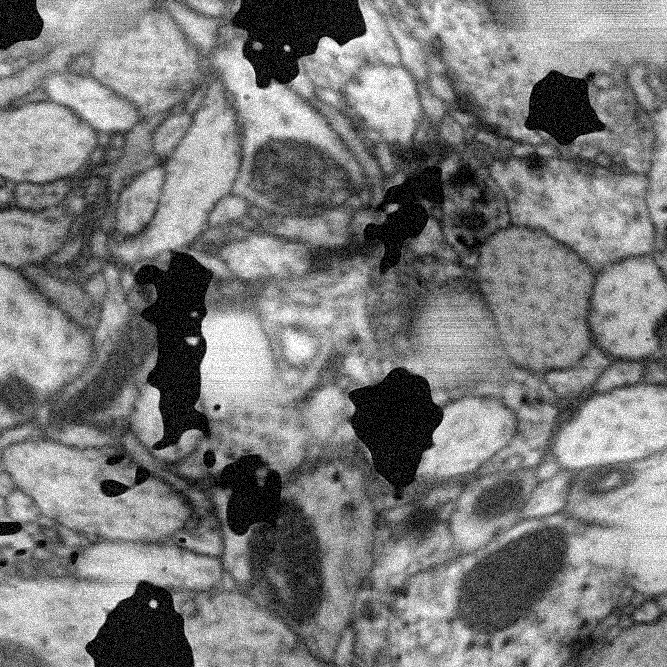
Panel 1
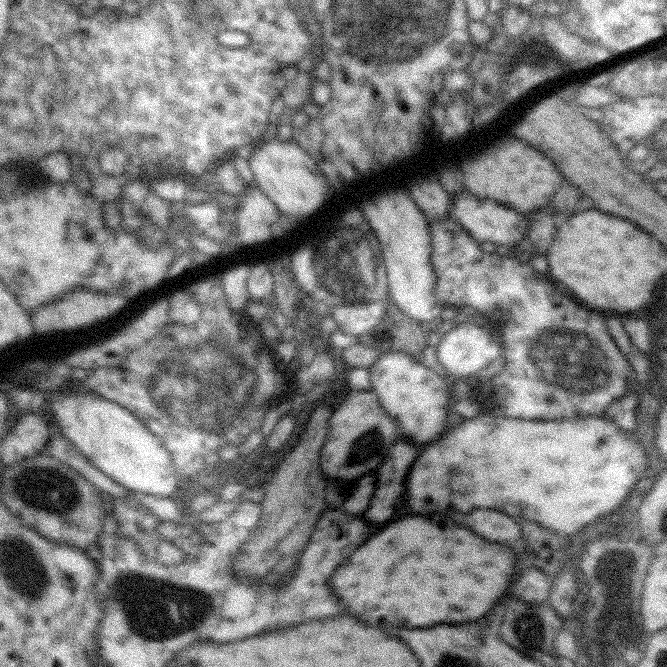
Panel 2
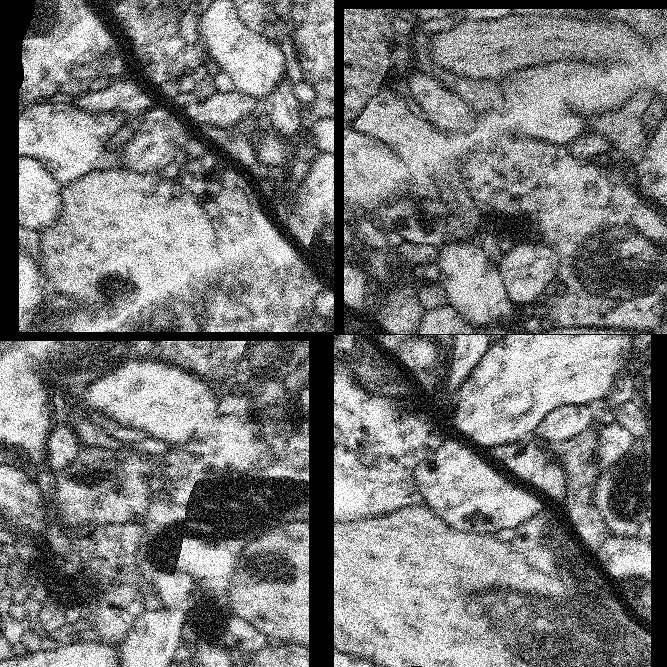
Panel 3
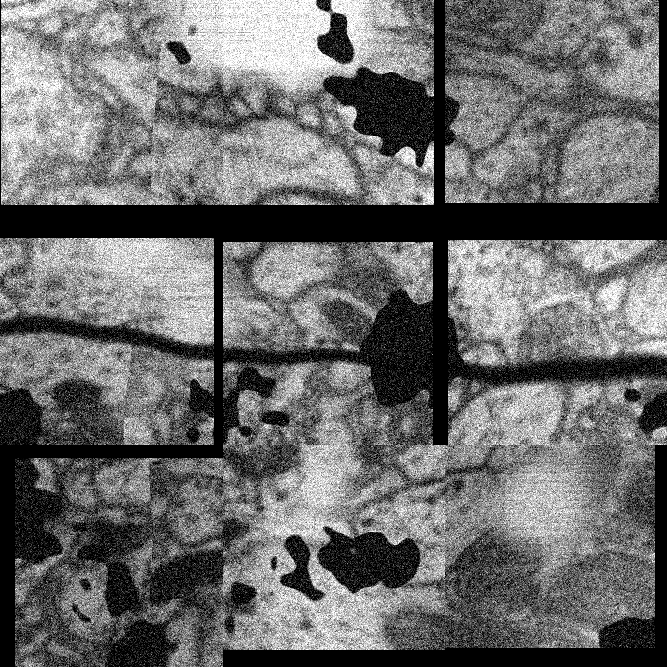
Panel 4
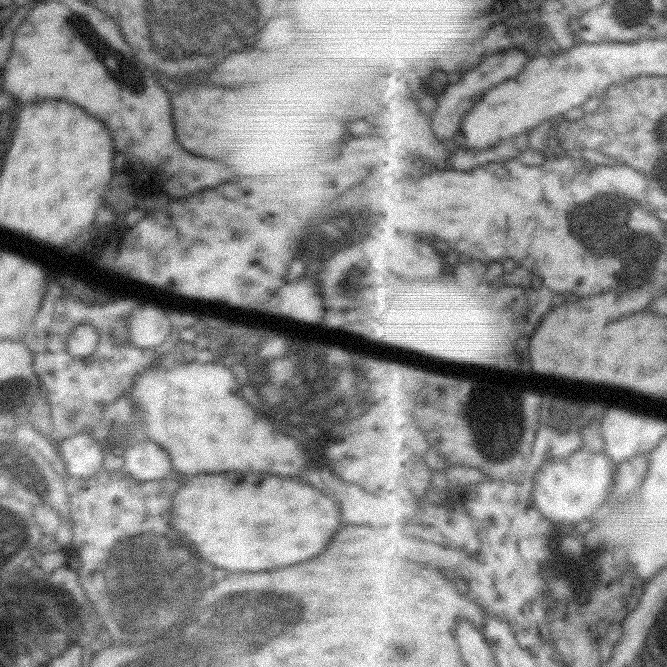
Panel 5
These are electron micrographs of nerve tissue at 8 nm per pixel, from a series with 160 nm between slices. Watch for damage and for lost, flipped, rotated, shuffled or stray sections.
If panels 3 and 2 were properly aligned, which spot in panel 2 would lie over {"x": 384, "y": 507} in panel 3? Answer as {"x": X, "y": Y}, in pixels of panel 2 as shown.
{"x": 275, "y": 616}

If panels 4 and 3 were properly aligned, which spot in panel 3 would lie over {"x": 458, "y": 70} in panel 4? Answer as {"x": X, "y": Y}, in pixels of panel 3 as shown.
{"x": 542, "y": 55}

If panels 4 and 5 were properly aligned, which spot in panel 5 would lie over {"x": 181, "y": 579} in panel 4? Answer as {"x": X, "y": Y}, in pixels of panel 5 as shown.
{"x": 492, "y": 644}

